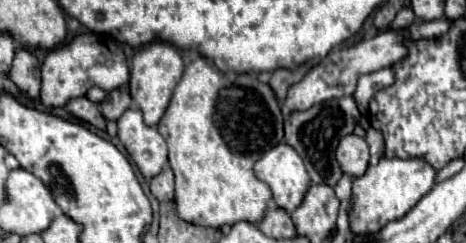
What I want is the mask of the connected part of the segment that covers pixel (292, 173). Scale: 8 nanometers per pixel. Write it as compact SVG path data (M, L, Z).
M286 143L272 147L254 165L254 173L260 181L272 189L274 203L286 211L294 211L310 185L302 157Z

